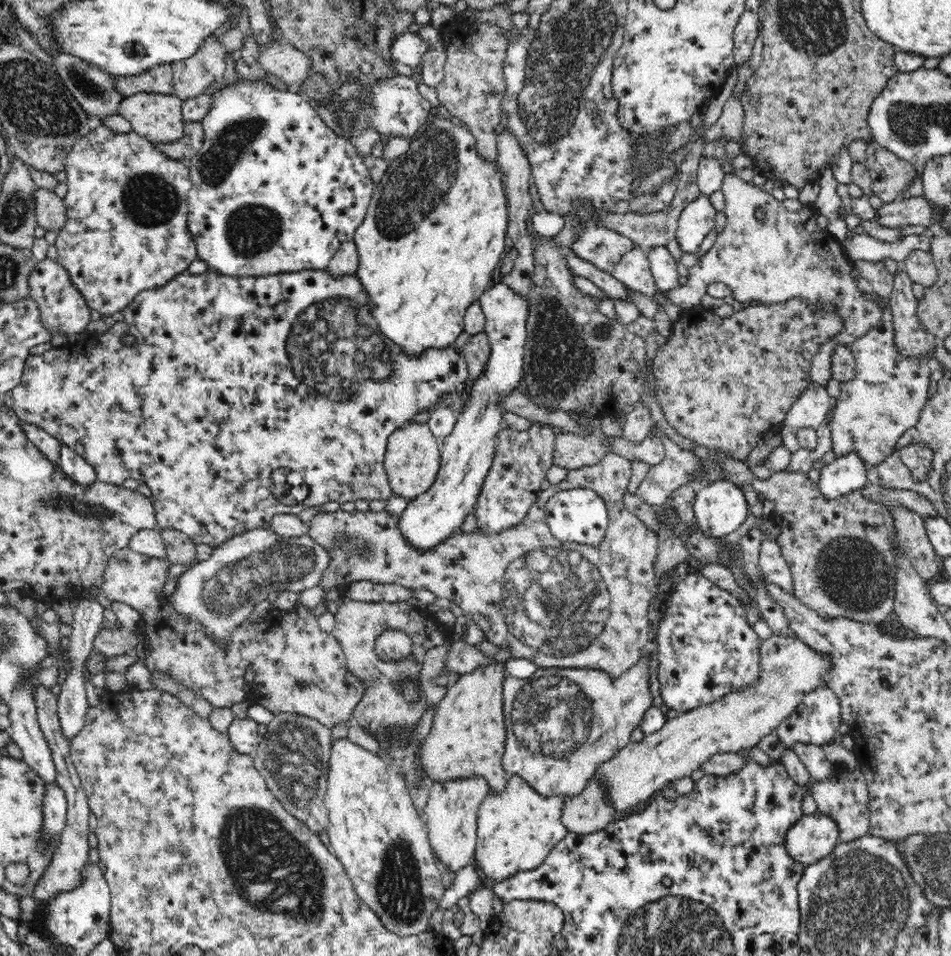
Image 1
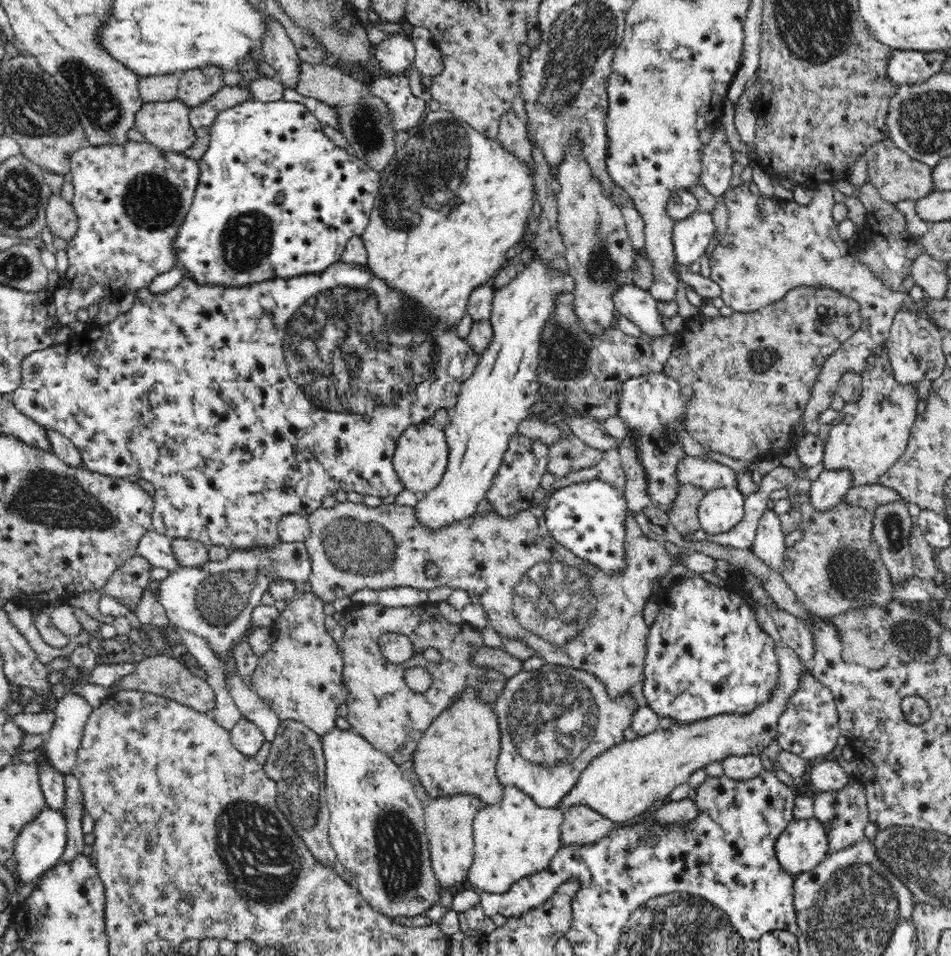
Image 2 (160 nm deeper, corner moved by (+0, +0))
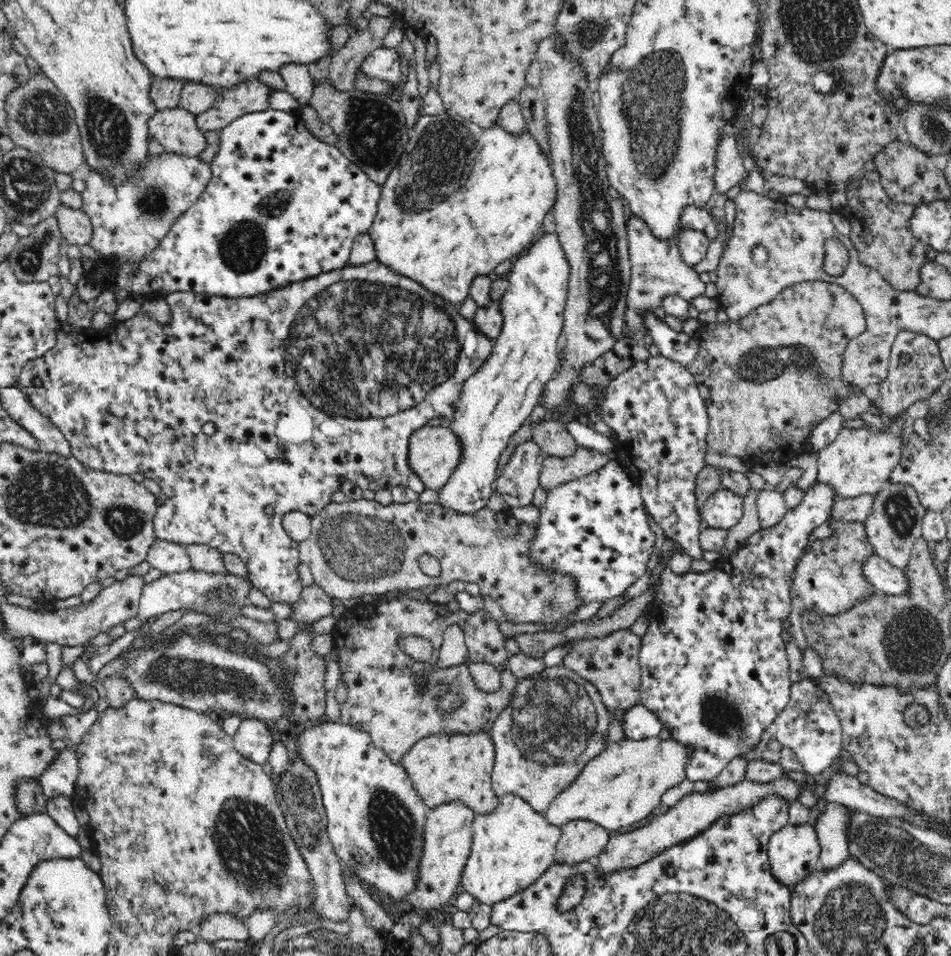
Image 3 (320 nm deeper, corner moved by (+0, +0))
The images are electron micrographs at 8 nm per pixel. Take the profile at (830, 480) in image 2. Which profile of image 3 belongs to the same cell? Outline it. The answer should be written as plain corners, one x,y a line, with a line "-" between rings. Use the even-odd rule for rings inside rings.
816,484
816,488
810,488
806,492
802,502
794,508
786,511
786,514
776,526
772,528
761,528
758,532
750,534
746,540
738,544
734,549
714,565
708,572
686,572
682,574
672,572
668,564
663,566
661,572
657,575
658,590
653,598
654,614
649,619
649,626
641,638
641,649
639,650
640,674
640,704
654,712
660,719
662,726
670,731
670,738
680,742
688,749
688,762
685,766
685,775
693,783
703,780
712,780
716,778
726,765
734,758
750,754
754,750
759,750
763,744
764,731
775,722
776,717
786,710
791,695
791,681
789,675
789,660
787,657
786,643
782,639
782,631
786,628
783,623
788,620
792,612
792,592
793,592
793,574
800,564
803,556
808,552
808,546
814,542
812,532
821,524
824,524
830,516
830,508
834,504
835,495
830,486

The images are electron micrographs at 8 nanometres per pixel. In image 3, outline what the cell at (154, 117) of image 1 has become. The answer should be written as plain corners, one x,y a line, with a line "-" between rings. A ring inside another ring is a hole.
180,106
170,110
156,111
148,121
149,135
162,144
166,153
198,157
206,148
207,140
205,133
198,128
196,117
197,115

